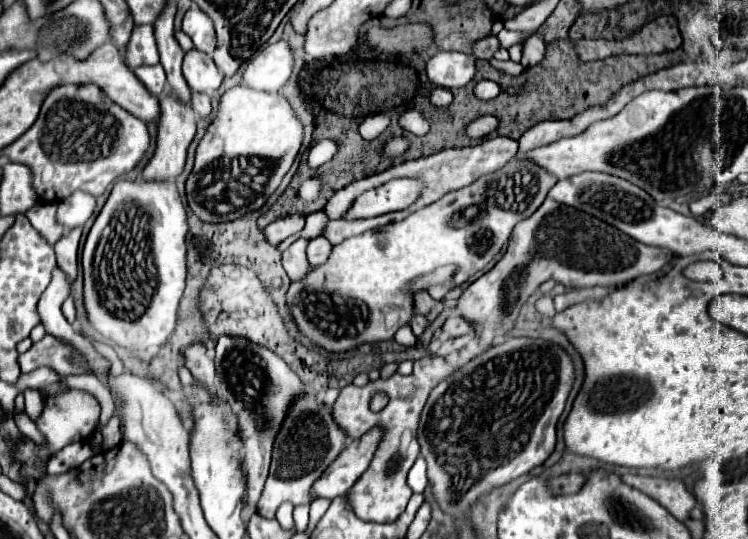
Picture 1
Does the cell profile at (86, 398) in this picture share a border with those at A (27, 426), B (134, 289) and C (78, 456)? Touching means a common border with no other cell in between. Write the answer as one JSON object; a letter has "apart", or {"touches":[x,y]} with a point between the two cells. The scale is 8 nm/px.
{"A":{"touches":[39,432]},"B":"apart","C":{"touches":[61,449]}}

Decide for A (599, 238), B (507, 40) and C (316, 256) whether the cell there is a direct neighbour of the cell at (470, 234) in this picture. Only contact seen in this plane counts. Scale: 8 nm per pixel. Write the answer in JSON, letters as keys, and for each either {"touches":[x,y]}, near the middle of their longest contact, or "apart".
{"A":{"touches":[525,217]},"B":"apart","C":{"touches":[325,261]}}

